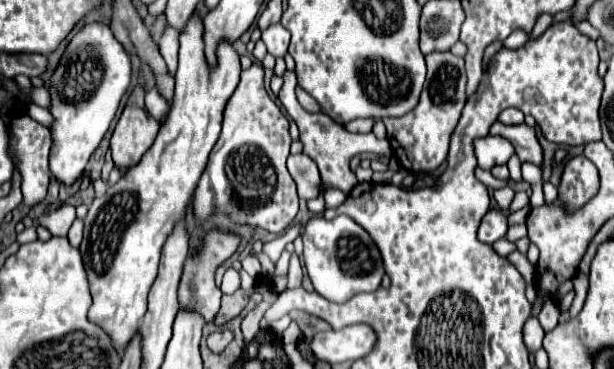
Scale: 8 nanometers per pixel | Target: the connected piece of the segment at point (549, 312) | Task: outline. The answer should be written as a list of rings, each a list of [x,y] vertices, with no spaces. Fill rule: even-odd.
[[[544,303],[544,311],[540,311],[540,315],[538,315],[544,331],[552,331],[558,325],[558,317],[560,317],[560,311],[552,303]]]

